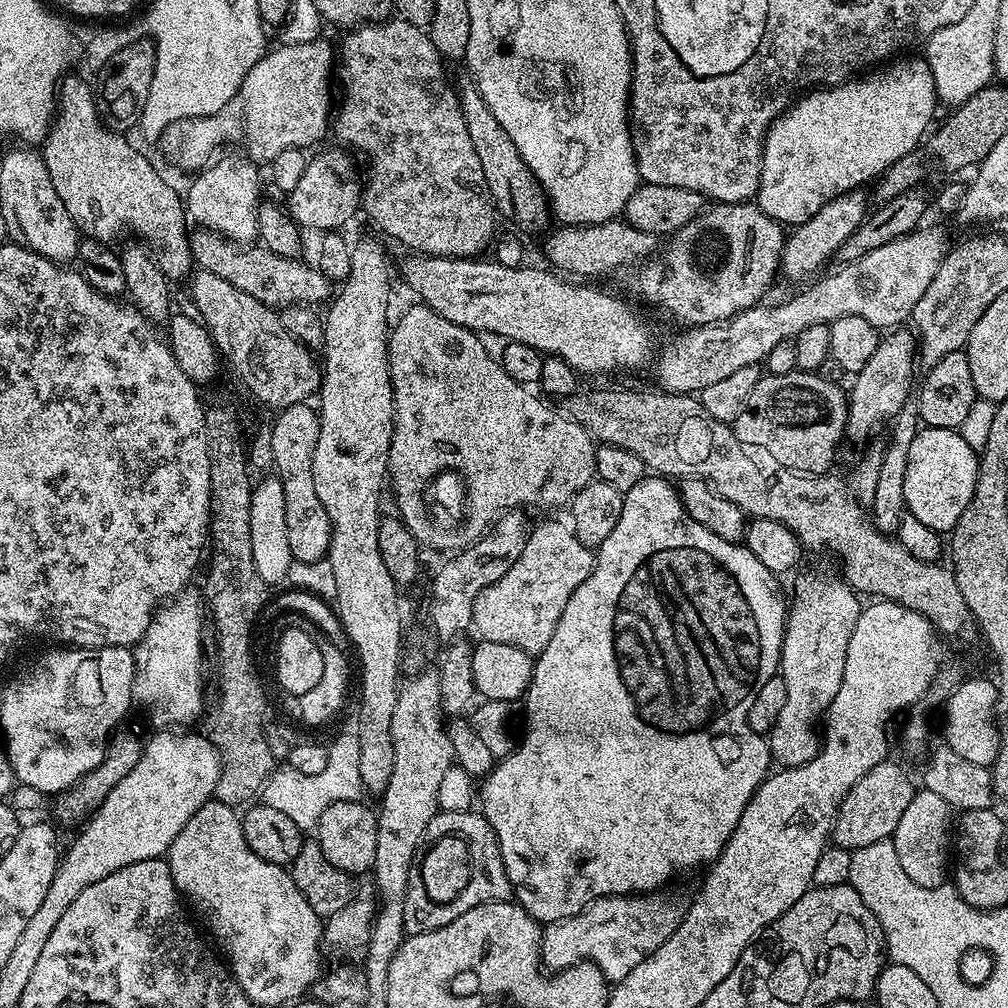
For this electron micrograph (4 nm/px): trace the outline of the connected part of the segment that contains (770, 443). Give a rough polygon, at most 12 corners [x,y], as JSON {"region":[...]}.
{"region":[[761,375],[734,425],[796,472],[829,471],[845,389]]}

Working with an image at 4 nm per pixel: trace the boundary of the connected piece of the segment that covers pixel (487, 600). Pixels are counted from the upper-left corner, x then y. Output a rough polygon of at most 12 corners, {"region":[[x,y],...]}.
{"region":[[535,525],[478,594],[477,637],[539,654],[593,549]]}

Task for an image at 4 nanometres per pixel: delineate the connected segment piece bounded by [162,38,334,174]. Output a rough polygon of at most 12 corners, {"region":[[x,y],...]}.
{"region":[[334,48],[265,51],[218,114],[164,152],[199,173],[223,144],[257,165],[330,132]]}

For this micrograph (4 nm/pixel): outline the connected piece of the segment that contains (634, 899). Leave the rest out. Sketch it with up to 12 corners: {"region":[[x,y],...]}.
{"region":[[660,894],[603,896],[543,925],[540,958],[609,982],[682,919]]}

